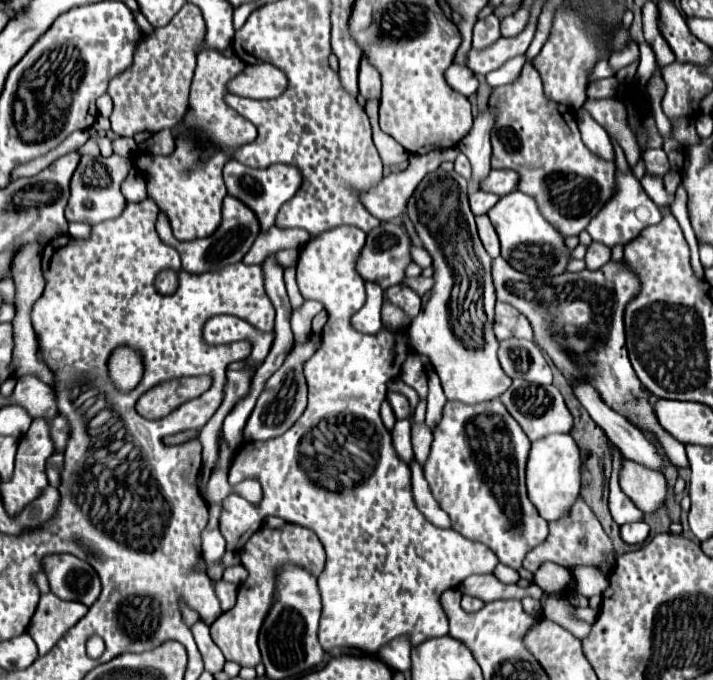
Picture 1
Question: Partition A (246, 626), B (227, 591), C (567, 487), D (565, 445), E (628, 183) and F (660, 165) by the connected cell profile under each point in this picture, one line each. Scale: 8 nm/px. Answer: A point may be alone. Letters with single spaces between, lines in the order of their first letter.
A
B
C D
E
F

